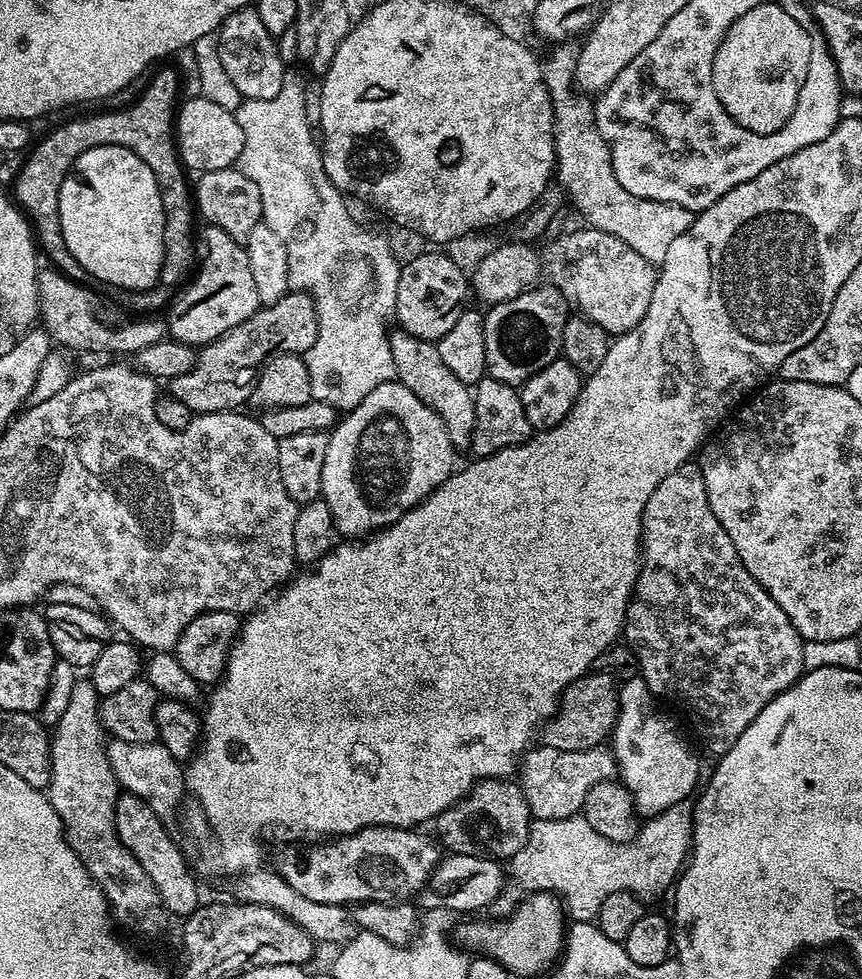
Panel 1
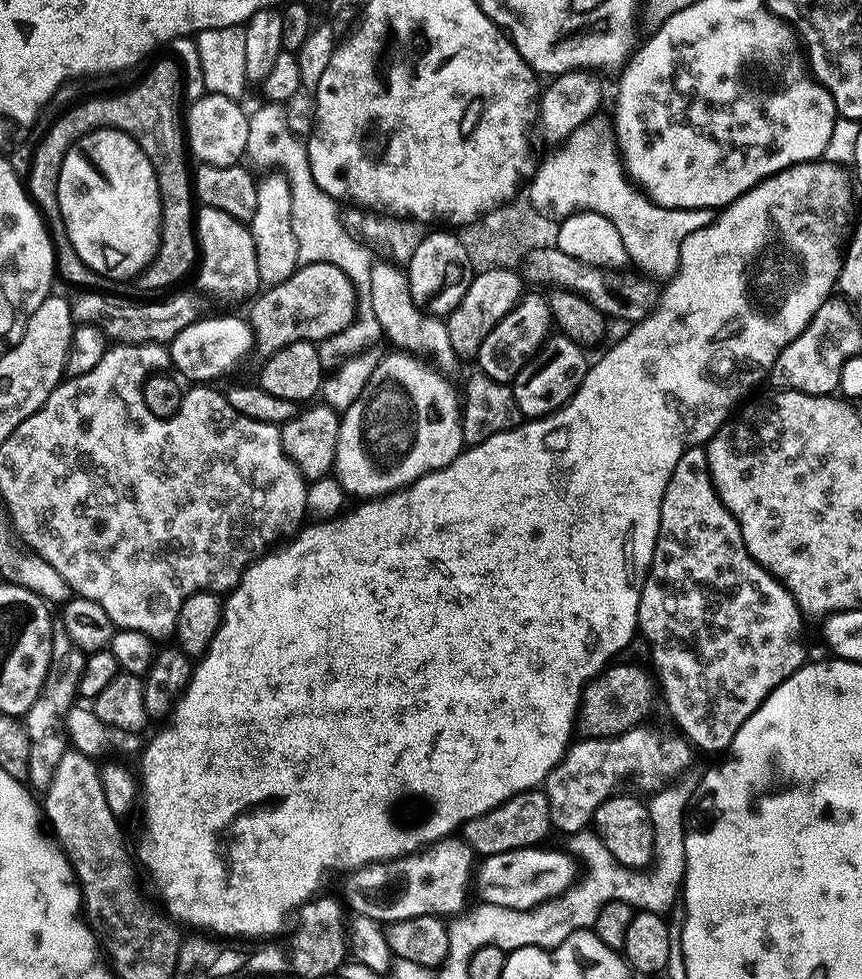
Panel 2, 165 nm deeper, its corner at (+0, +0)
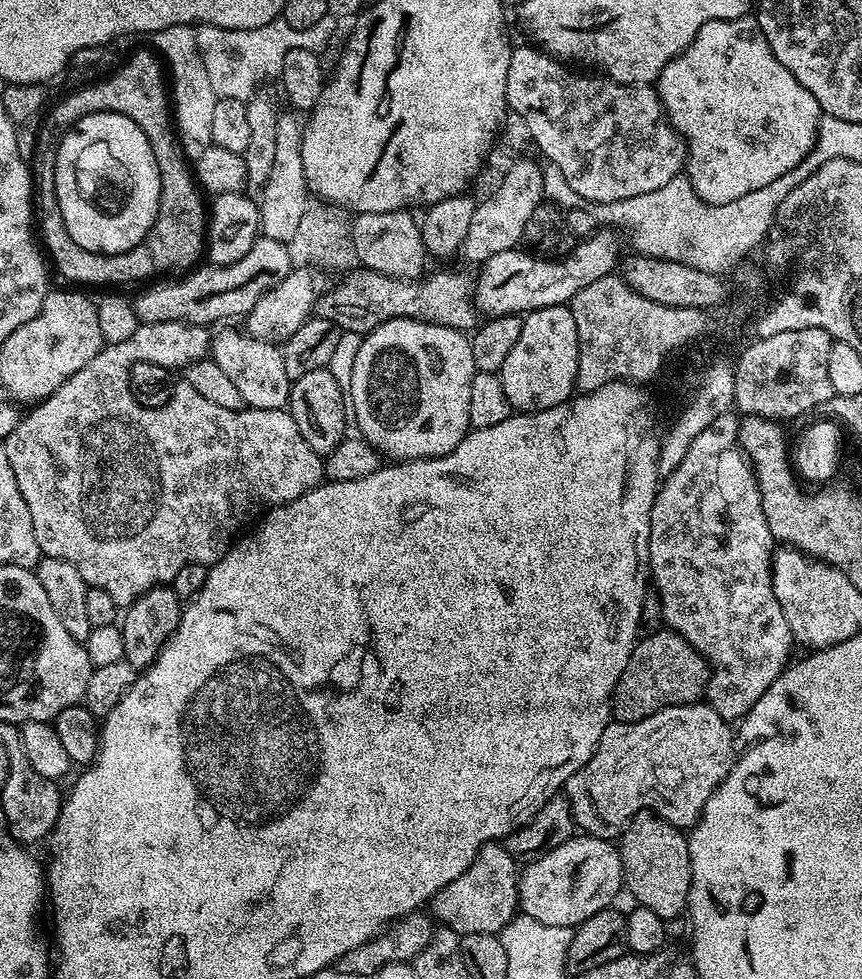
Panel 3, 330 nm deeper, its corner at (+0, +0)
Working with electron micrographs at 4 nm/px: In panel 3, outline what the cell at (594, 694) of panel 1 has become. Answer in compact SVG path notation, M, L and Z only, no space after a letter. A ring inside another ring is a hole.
M661 630L637 639L630 662L612 691L612 715L617 721L633 724L669 706L695 704L707 693L709 675L708 661L678 633Z

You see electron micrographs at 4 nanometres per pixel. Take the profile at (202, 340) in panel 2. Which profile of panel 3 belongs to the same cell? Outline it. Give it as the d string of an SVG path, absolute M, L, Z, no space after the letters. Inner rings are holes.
M228 328L225 332L220 332L211 337L210 340L210 359L212 359L223 372L226 373L226 378L230 378L230 382L234 382L234 387L238 389L238 394L242 394L245 405L249 408L284 408L288 403L288 389L290 387L290 381L288 375L286 374L286 362L284 361L284 353L281 351L276 344L267 344L265 340L259 340L253 336L248 335L247 331L240 330L240 332L235 332L234 329Z

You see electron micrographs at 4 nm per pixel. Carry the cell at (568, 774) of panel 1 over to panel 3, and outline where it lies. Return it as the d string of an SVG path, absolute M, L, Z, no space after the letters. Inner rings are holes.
M706 702L669 706L633 724L609 723L590 762L586 762L586 766L570 777L562 792L570 802L577 829L589 836L615 841L629 822L645 810L663 816L678 829L688 830L700 819L706 802L716 793L716 787L728 777L733 763L734 728L729 721L720 717L718 710Z

